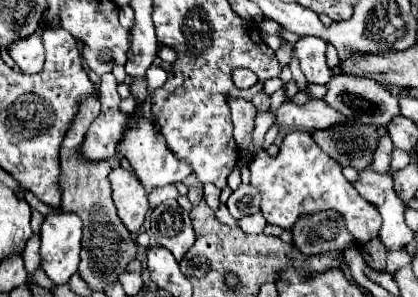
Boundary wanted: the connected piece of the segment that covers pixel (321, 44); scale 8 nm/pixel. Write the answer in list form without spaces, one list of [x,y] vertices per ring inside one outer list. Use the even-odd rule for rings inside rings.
[[[304,38],[296,44],[296,56],[308,82],[328,84],[332,70],[326,64],[326,42],[320,38]]]

